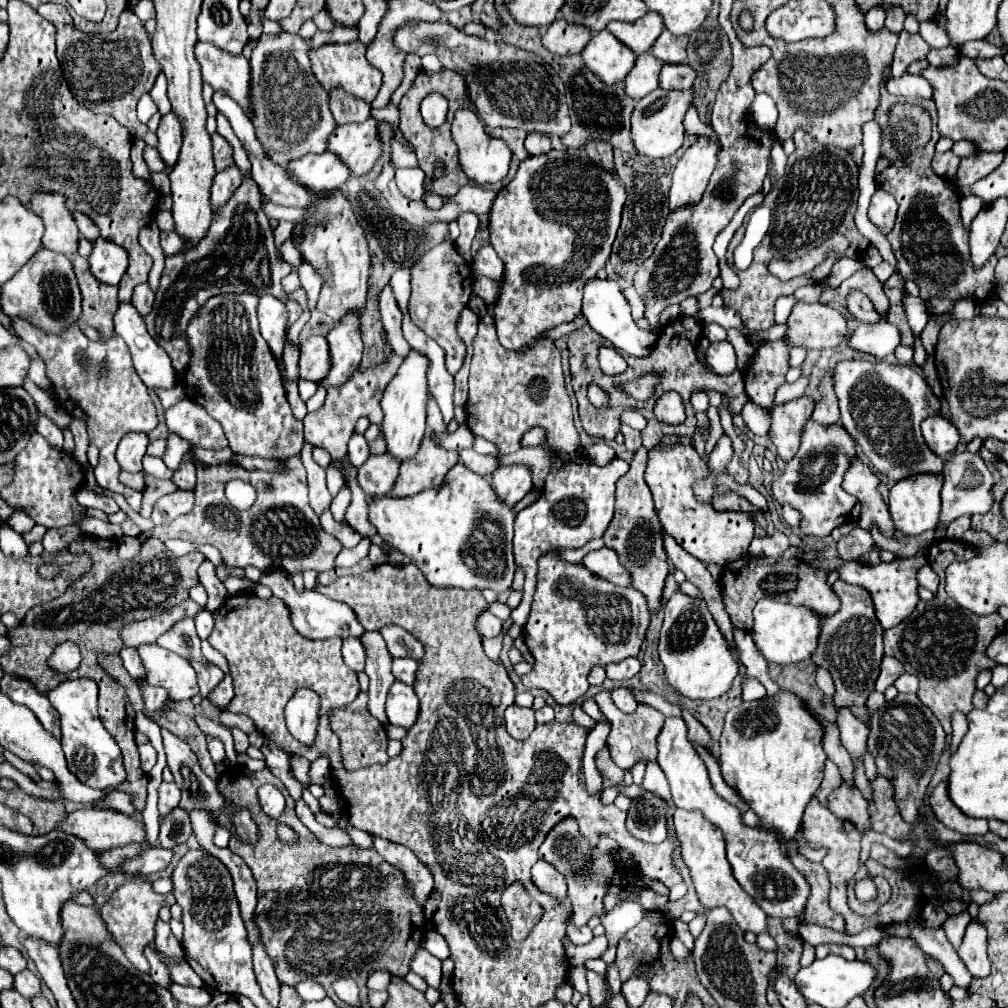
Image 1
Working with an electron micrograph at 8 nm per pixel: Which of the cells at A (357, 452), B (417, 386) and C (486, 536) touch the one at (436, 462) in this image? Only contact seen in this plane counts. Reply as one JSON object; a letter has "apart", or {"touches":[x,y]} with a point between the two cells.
{"A":"apart","B":{"touches":[417,452]},"C":{"touches":[426,489]}}

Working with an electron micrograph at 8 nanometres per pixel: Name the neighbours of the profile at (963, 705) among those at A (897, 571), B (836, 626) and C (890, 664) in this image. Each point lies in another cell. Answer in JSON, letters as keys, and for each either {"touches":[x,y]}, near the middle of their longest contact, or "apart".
{"A":{"touches":[905,618]},"B":{"touches":[882,642]},"C":{"touches":[896,660]}}

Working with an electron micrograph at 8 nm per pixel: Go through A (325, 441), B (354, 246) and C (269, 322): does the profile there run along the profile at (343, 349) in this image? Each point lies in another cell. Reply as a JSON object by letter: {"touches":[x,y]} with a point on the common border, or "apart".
{"A":{"touches":[345,382]},"B":{"touches":[350,312]},"C":"apart"}

